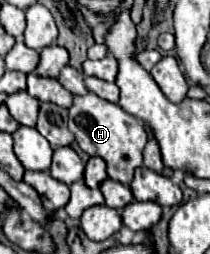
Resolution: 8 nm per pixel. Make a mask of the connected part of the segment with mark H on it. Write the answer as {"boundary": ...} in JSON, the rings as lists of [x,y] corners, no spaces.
{"boundary":[[[88,92],[86,96],[74,96],[74,104],[70,106],[68,126],[78,146],[88,156],[100,156],[108,164],[108,178],[124,186],[132,182],[134,170],[142,166],[142,150],[148,142],[142,120],[134,118],[126,110],[122,110],[118,104],[106,102],[98,98],[94,92]]]}

